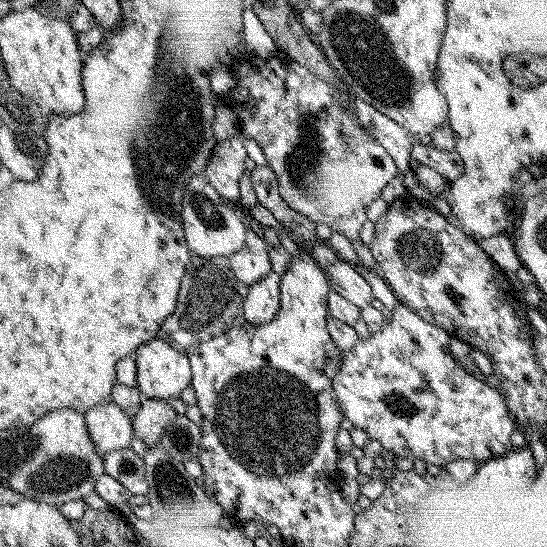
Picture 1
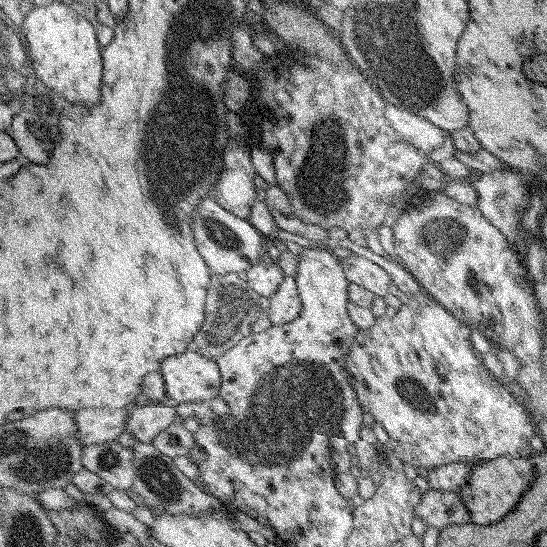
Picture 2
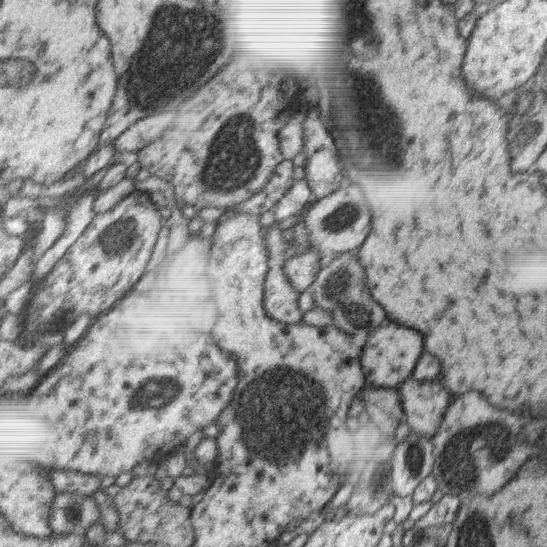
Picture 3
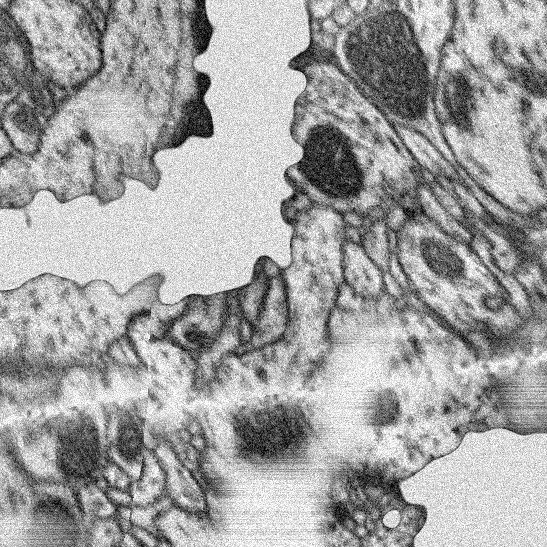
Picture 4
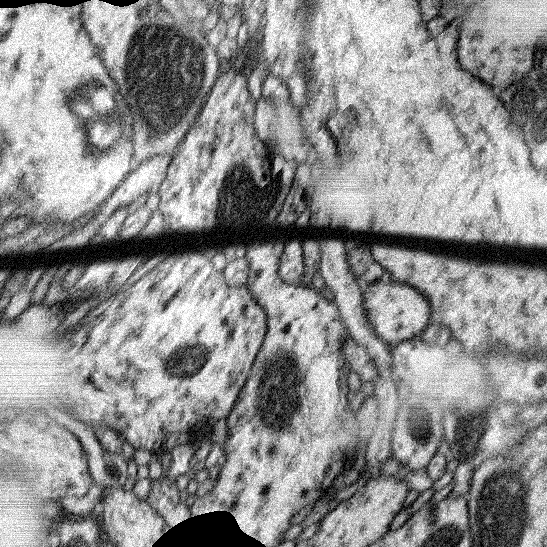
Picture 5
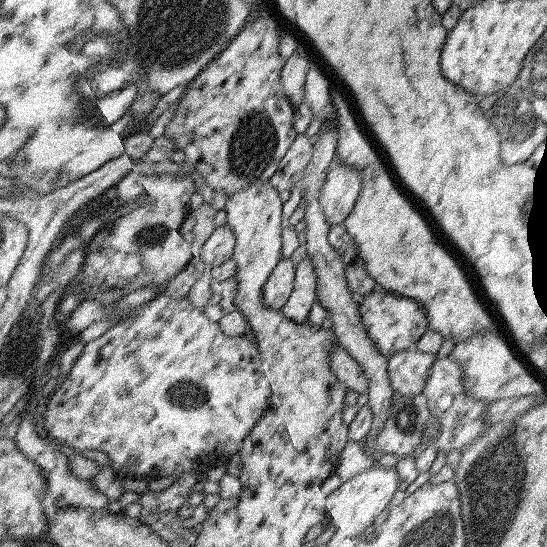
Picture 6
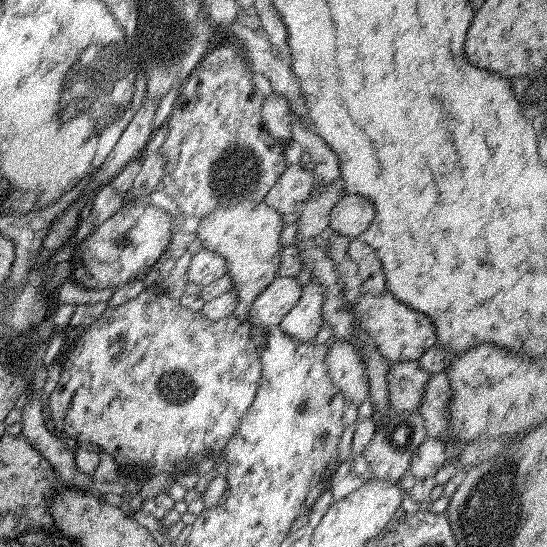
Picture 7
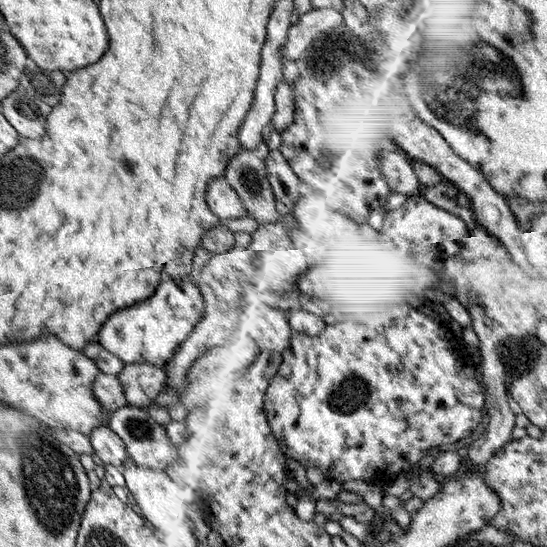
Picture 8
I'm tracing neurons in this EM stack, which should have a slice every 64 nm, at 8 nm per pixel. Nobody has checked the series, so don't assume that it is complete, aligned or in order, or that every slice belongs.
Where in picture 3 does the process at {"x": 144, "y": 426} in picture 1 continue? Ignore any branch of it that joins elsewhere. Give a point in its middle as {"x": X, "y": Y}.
{"x": 385, "y": 407}

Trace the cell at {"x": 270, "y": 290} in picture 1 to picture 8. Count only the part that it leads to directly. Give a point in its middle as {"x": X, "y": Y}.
{"x": 267, "y": 327}

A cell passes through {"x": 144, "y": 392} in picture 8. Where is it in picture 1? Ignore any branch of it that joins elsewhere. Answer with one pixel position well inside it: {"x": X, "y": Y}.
{"x": 108, "y": 428}

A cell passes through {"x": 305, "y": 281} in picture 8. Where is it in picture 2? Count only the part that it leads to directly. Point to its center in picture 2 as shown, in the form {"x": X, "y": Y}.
{"x": 357, "y": 271}

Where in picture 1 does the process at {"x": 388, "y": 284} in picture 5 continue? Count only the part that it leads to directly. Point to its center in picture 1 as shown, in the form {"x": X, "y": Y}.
{"x": 161, "y": 373}

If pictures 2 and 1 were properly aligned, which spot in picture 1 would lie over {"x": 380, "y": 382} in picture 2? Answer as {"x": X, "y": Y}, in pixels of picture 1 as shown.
{"x": 358, "y": 395}

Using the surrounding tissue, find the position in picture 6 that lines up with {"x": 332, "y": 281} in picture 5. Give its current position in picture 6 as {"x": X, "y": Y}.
{"x": 326, "y": 301}

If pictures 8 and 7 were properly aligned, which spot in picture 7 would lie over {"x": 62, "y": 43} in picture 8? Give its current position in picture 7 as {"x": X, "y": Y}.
{"x": 512, "y": 43}

